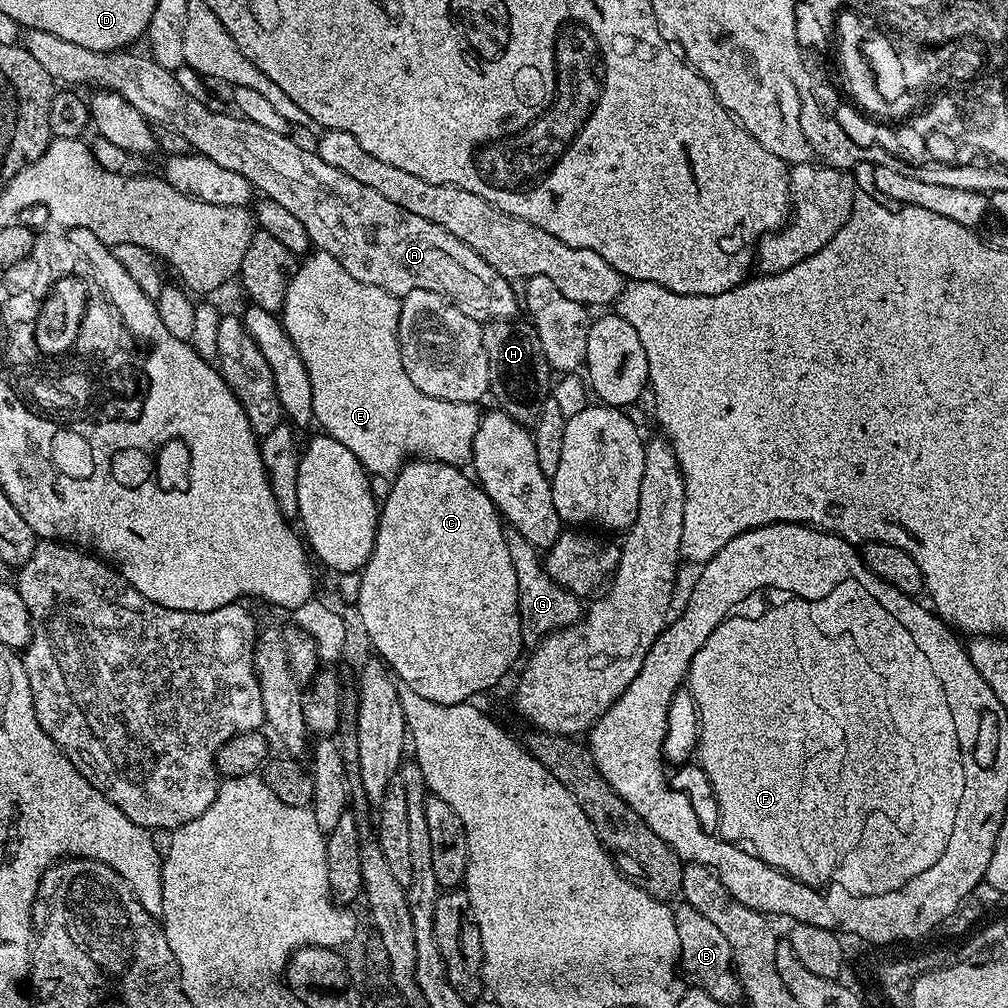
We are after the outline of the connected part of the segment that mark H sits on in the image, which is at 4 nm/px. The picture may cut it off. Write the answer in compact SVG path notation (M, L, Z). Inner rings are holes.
M527 319L490 320L483 325L484 345L490 378L488 391L499 407L519 424L531 426L536 423L544 401L549 399L548 379L554 376L548 366L546 354L542 354L542 342L538 342L536 327Z

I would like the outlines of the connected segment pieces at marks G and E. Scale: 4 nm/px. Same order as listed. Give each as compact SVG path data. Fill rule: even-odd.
M505 527L504 537L518 579L519 629L525 647L533 648L549 633L566 625L576 624L583 616L581 599L562 587L556 580L546 576L539 551L513 528Z
M316 250L308 258L309 260L305 264L303 261L296 271L292 273L292 281L288 284L286 298L284 299L282 323L288 331L288 337L296 341L296 348L299 350L301 358L304 359L304 365L310 374L310 386L314 394L314 410L312 414L315 423L317 425L319 423L324 424L323 431L337 439L338 442L342 442L354 454L354 457L358 458L358 462L362 464L365 470L376 478L377 476L391 477L393 475L392 464L384 464L384 456L380 456L380 464L376 464L376 452L372 452L372 448L401 448L405 454L419 454L423 448L444 448L445 462L457 466L467 465L472 458L472 443L474 442L474 434L480 425L481 409L476 404L446 402L438 398L430 398L430 394L422 394L422 390L418 390L418 386L414 386L414 382L410 382L410 374L406 374L406 370L402 366L402 354L400 353L400 343L398 342L400 300L378 286L370 286L366 282L358 282L358 278L351 276L340 265L338 258L334 258L328 252ZM356 448L368 448L368 456L360 456L360 452L356 452Z

